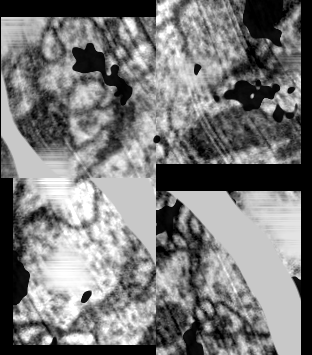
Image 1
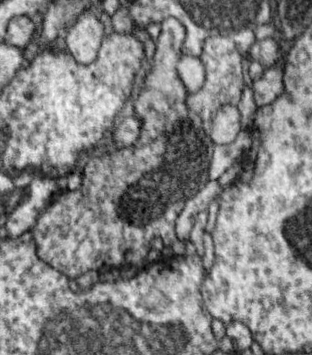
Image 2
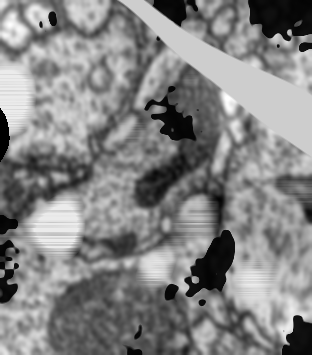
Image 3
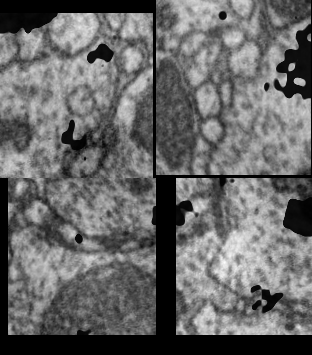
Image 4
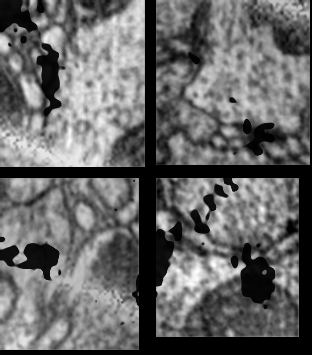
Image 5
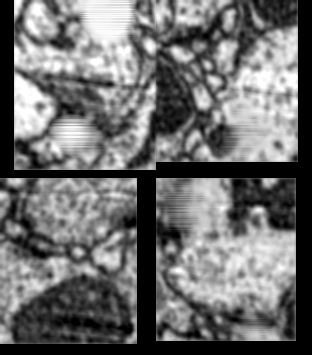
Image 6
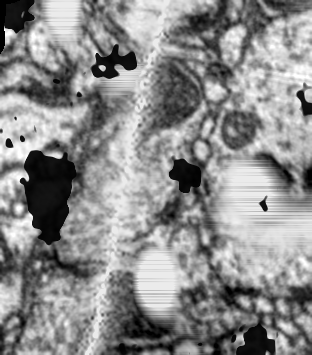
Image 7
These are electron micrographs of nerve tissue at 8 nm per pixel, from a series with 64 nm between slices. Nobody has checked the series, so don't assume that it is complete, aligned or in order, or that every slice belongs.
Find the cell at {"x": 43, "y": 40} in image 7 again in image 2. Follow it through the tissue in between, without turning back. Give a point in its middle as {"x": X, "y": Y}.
{"x": 20, "y": 31}

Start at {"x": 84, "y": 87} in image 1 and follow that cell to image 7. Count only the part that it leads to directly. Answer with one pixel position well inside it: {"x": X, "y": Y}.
{"x": 215, "y": 90}

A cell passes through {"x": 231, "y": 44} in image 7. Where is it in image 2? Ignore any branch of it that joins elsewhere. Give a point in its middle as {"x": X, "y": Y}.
{"x": 267, "y": 90}

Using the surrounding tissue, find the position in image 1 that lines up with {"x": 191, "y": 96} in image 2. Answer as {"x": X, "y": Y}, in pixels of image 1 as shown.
{"x": 50, "y": 69}

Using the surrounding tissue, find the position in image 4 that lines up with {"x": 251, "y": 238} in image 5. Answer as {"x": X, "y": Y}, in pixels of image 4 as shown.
{"x": 120, "y": 231}

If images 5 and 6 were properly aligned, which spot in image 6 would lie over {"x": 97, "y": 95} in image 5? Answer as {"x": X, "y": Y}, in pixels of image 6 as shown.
{"x": 272, "y": 105}

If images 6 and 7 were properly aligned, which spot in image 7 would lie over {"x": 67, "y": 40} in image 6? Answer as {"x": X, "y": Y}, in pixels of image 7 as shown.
{"x": 56, "y": 59}

